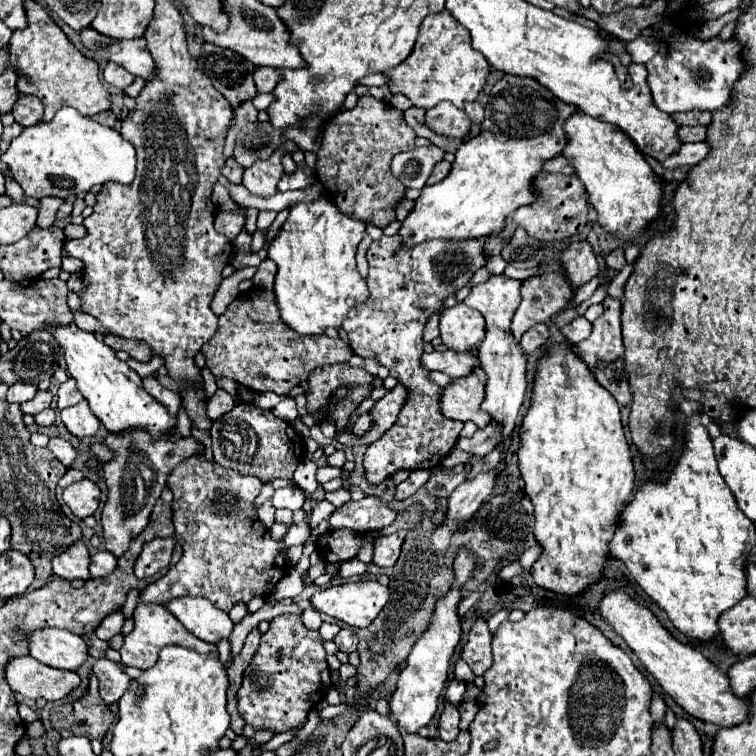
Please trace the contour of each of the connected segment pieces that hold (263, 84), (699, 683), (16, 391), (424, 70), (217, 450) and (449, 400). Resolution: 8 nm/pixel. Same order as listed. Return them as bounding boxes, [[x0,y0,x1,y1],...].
[[254,67,280,93],[598,589,748,727],[6,383,36,403],[386,9,490,109],[210,403,304,483],[440,367,490,429]]

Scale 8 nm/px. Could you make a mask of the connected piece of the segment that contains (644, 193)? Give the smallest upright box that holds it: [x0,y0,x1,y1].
[562,109,662,239]

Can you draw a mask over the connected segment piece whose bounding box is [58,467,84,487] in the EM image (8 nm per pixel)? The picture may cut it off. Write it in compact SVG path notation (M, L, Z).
M70 467L66 473L64 473L64 477L58 481L58 485L60 487L68 487L70 483L76 483L76 481L80 481L84 477L84 473L80 471L80 469L74 469L74 467Z

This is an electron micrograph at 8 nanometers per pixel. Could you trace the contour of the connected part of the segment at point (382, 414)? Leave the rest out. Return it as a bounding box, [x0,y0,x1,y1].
[334,383,404,447]

